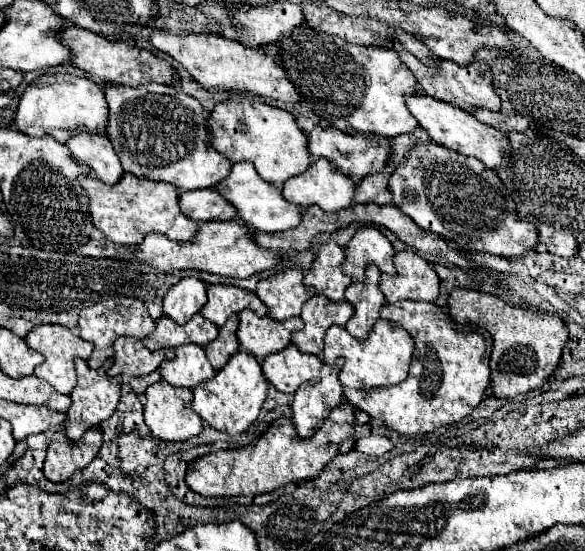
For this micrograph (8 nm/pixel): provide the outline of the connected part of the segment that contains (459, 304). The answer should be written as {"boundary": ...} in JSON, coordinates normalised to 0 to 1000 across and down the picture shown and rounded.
{"boundary":[[[779,523],[769,530],[766,570],[783,588],[803,584],[838,603],[844,621],[838,646],[841,711],[848,722],[862,726],[923,704],[950,672],[964,624],[971,621],[971,595],[954,574],[872,555],[851,537],[803,523]]]}

